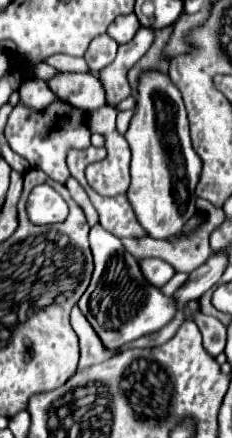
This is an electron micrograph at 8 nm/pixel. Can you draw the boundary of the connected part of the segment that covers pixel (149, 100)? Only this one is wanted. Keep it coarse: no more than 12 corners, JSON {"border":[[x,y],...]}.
{"border":[[145,72],[125,134],[127,196],[149,236],[195,212],[203,162],[181,92]]}

